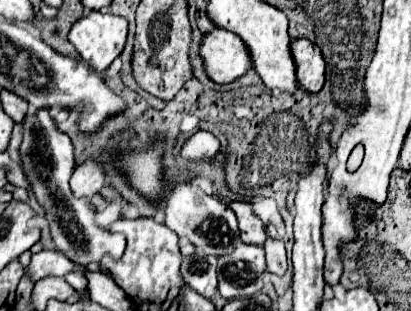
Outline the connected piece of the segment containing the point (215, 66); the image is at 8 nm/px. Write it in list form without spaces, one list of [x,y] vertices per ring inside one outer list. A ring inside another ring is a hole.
[[[226,29],[206,33],[200,55],[204,57],[208,77],[220,85],[232,83],[252,69],[252,55],[248,55],[248,47],[244,47],[244,41],[240,41],[236,33],[228,33]]]

